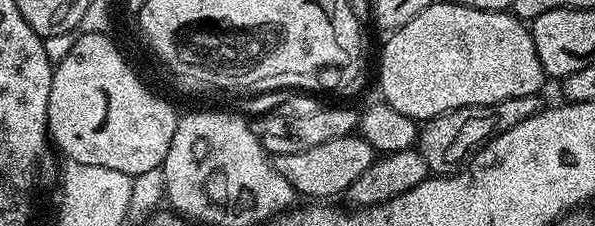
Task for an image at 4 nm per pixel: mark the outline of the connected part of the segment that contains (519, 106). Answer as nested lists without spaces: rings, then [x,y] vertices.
[[[539,95],[506,98],[497,104],[475,104],[458,110],[450,110],[446,114],[435,116],[433,120],[423,121],[418,132],[418,151],[422,154],[429,173],[437,176],[453,175],[469,157],[479,152],[493,136],[518,126],[518,122],[522,122],[541,111],[540,99]]]

